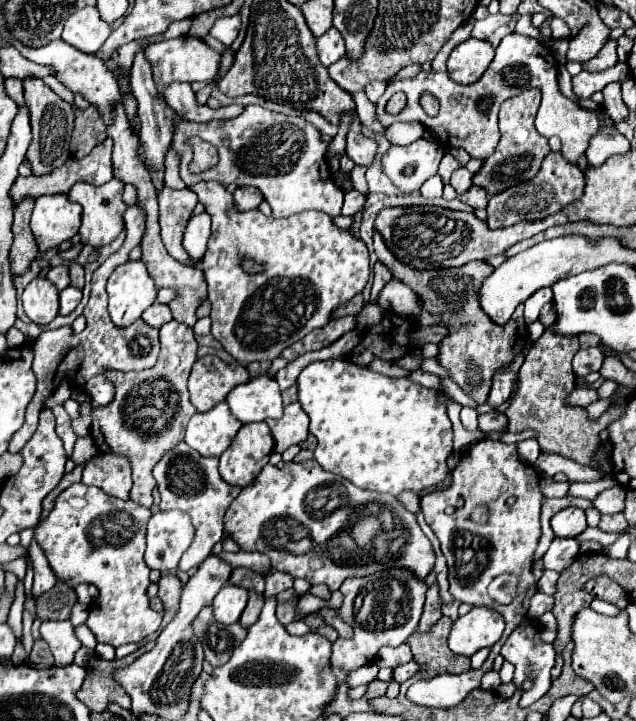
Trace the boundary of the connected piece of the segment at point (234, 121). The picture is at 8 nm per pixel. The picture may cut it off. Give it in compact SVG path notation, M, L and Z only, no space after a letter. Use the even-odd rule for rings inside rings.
M245 106L245 110L231 118L231 120L211 120L207 124L197 124L197 122L189 122L181 116L173 118L175 128L173 128L173 142L171 142L171 150L175 150L181 158L179 170L181 170L181 178L183 182L191 188L197 182L219 182L219 184L237 184L237 186L255 186L263 192L265 200L269 202L273 216L275 218L287 218L291 214L303 212L303 210L319 210L329 214L331 218L341 214L341 206L343 206L343 190L333 182L333 174L327 166L325 160L325 152L327 152L327 144L321 142L321 134L315 126L311 126L309 122L305 122L303 118L291 118L285 114L277 114L271 110L265 110L261 106ZM191 136L199 136L201 140L207 140L209 144L213 144L219 152L219 162L217 166L201 172L201 174L191 174L189 172L189 162L191 162L191 152L187 148L187 138Z

